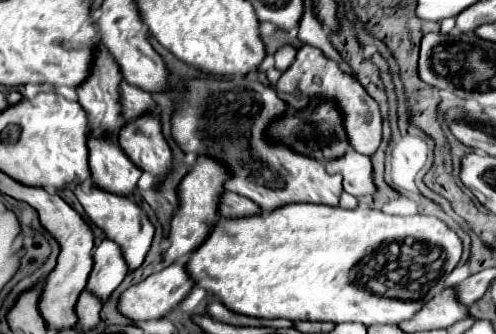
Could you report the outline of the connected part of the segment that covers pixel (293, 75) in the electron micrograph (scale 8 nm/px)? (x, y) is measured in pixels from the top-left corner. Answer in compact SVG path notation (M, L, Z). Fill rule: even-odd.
M303 44L297 50L295 62L283 72L283 76L277 82L277 94L293 108L301 110L313 100L313 96L325 96L325 98L337 98L341 106L345 106L345 124L349 130L349 140L353 142L353 150L373 156L375 150L381 144L381 132L383 132L383 114L379 104L367 94L367 90L347 74L339 70L339 66L325 58L323 52L311 44Z

